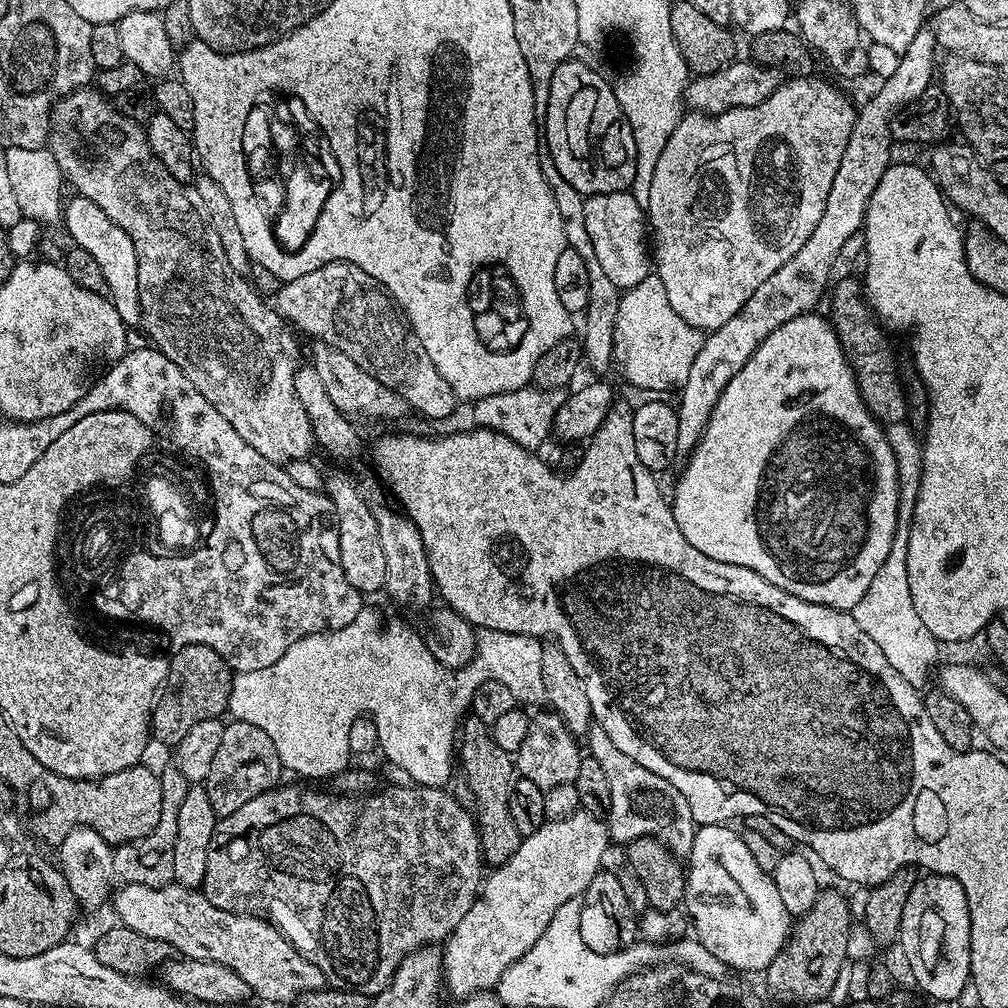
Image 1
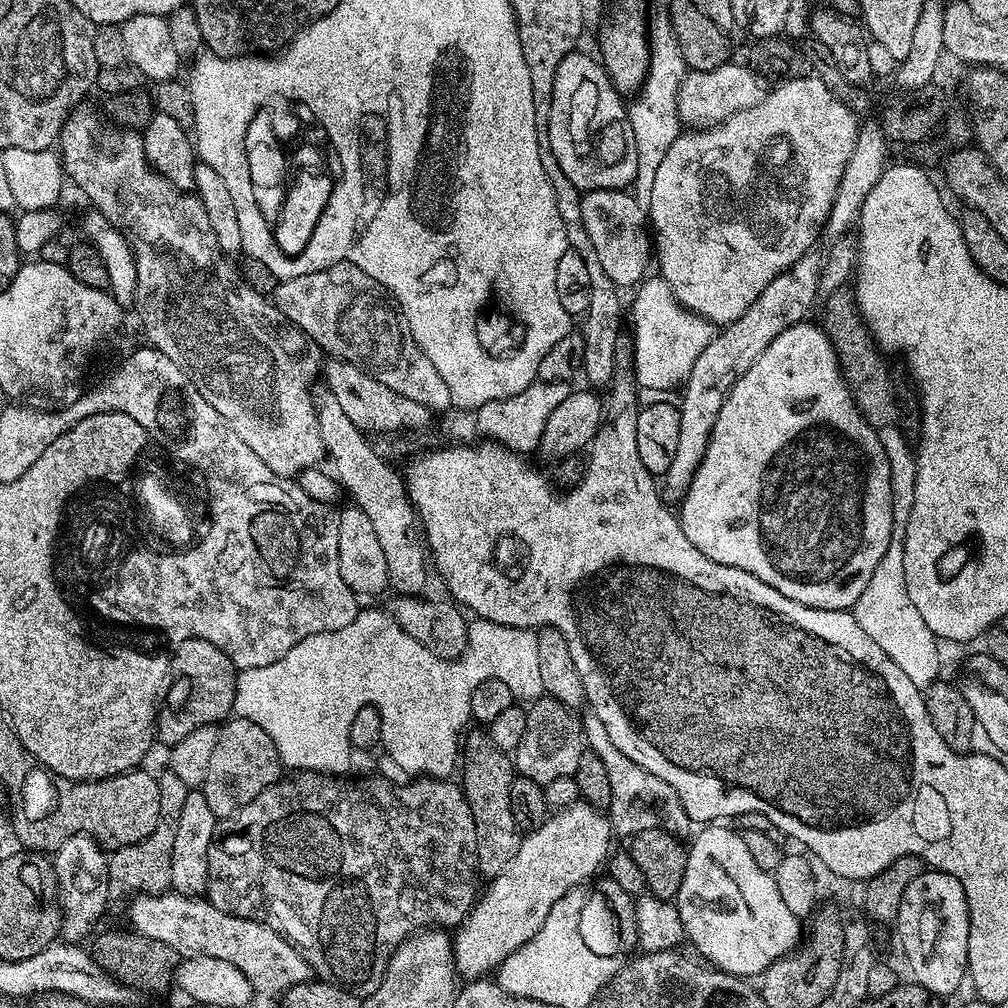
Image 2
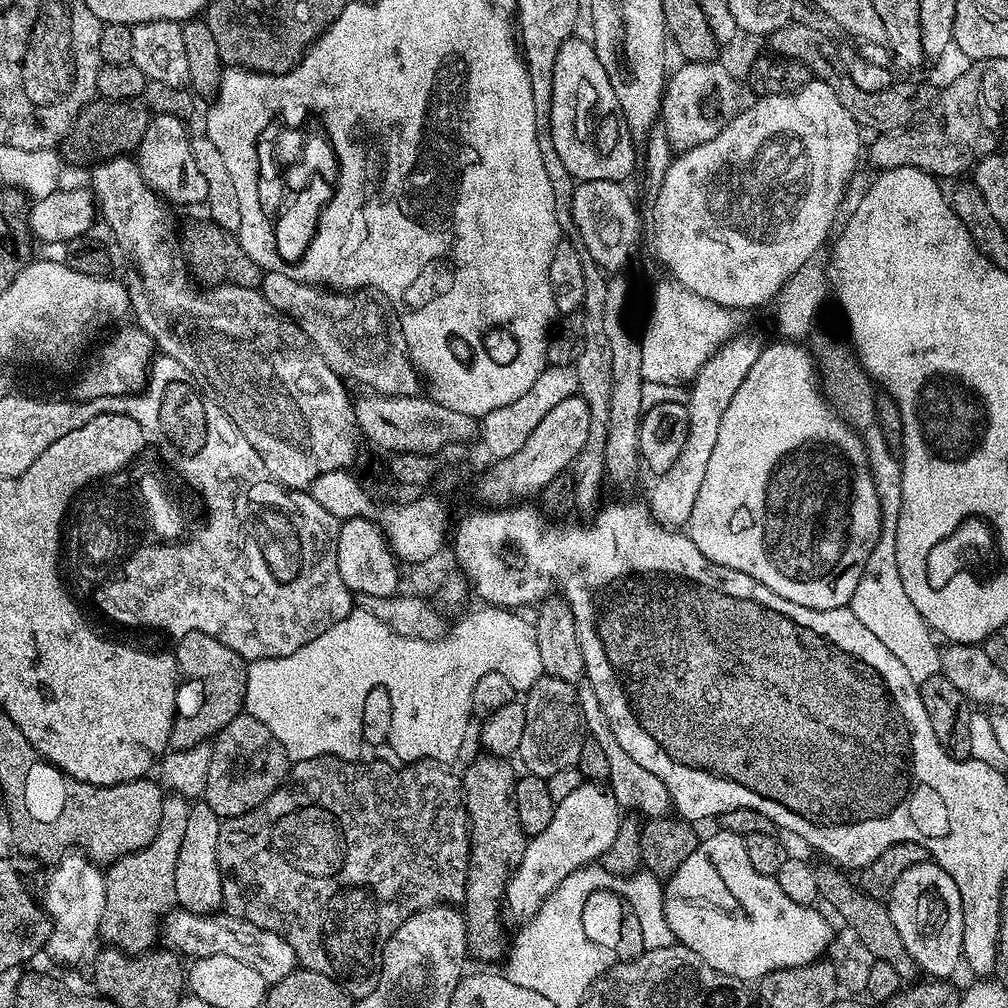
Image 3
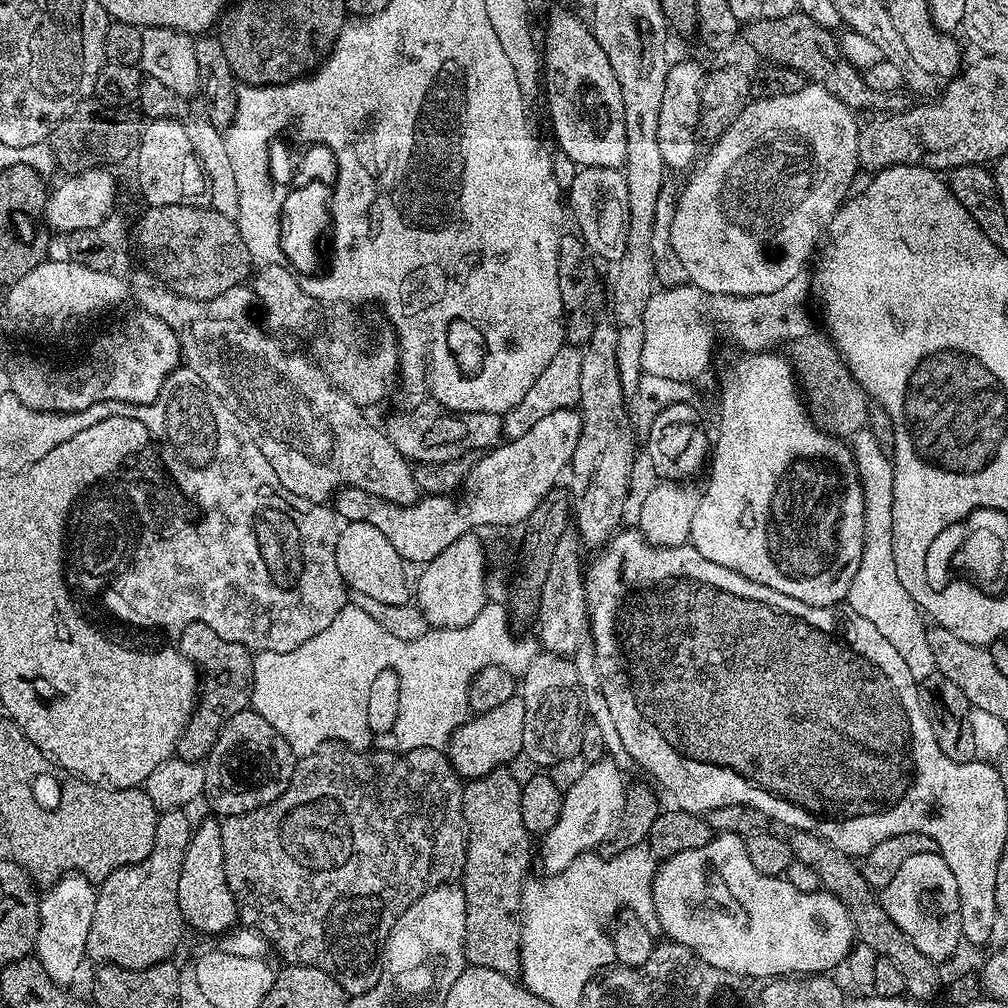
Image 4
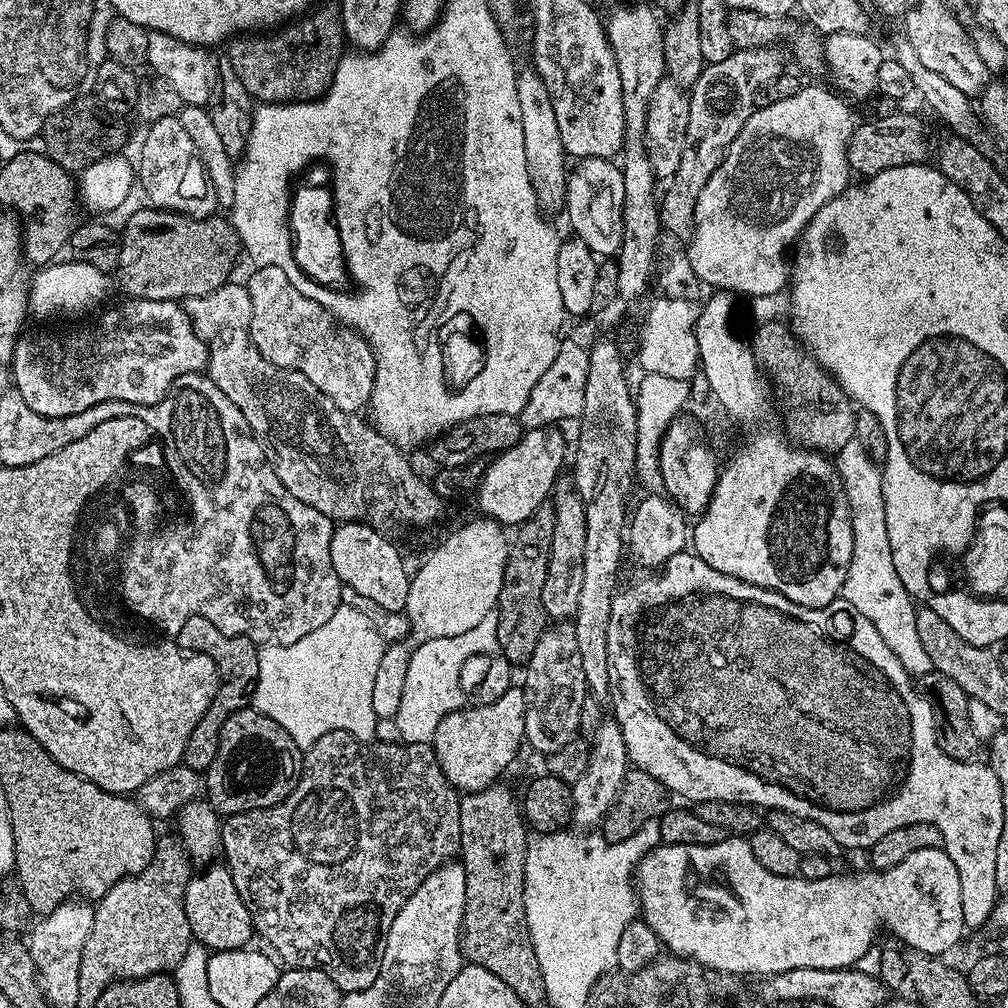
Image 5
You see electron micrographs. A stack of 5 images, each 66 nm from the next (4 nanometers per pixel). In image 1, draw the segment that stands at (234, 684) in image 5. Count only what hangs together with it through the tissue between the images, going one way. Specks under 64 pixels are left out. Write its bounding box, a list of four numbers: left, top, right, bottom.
[150,644,234,746]

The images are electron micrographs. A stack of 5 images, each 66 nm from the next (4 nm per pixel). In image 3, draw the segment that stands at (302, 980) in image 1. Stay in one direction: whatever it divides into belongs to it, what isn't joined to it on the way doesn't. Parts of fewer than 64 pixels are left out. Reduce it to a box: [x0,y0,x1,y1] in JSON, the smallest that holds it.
[162,910,298,986]

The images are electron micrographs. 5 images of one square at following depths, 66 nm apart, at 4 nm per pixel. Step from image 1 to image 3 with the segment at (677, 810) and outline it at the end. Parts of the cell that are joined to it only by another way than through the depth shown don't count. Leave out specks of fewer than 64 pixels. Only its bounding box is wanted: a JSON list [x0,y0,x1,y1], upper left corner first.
[575,678,672,818]

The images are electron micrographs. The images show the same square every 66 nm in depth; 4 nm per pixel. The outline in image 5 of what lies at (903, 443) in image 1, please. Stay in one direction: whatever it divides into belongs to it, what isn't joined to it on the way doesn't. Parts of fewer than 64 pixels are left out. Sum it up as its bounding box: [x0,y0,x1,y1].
[834,438,933,678]

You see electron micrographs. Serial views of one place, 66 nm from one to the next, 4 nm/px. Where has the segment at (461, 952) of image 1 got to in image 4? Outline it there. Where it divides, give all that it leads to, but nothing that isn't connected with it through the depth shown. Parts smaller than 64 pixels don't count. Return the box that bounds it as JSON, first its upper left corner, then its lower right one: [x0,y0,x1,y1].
[538,758,626,873]

